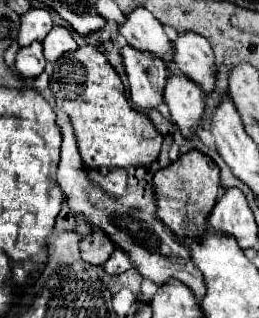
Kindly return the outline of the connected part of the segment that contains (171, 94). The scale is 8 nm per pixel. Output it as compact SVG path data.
M170 73L164 87L164 103L170 109L174 123L180 127L184 137L194 135L194 127L200 123L204 113L202 89L184 73Z

